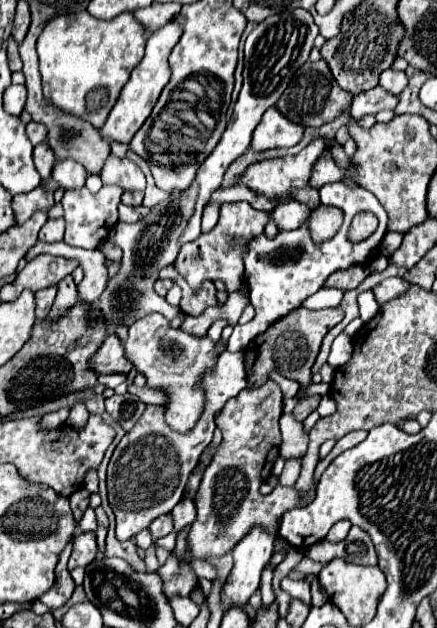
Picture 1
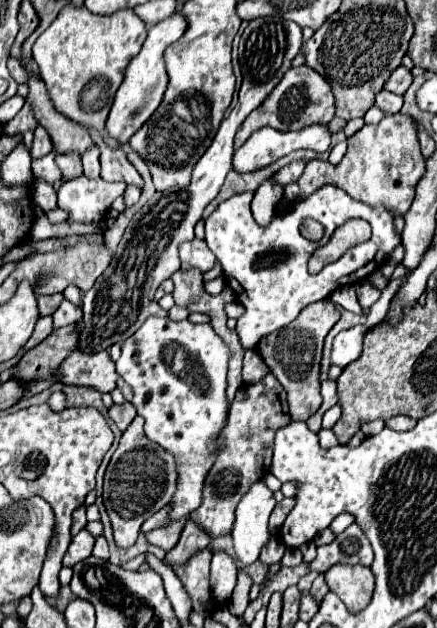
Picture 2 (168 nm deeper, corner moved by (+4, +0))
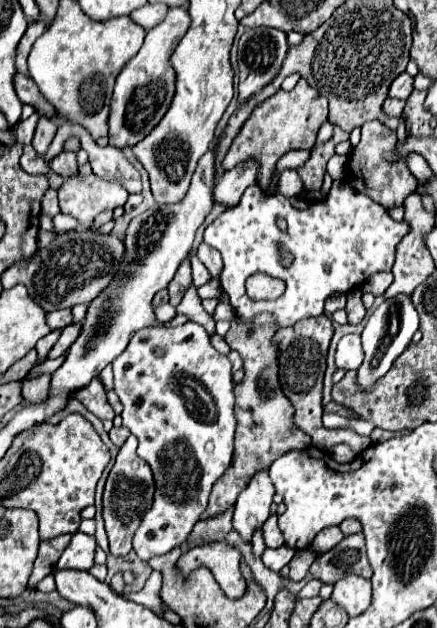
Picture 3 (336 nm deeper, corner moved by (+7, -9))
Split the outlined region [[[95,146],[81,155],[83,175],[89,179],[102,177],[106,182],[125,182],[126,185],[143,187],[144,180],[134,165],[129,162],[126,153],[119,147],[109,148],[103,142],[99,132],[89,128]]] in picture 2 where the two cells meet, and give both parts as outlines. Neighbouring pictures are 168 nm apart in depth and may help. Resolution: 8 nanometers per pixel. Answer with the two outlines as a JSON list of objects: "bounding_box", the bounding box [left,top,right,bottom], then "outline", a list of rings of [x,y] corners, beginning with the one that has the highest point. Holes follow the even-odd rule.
[{"bounding_box":[89,128,144,187],"outline":[[[89,128],[90,135],[100,151],[101,177],[106,182],[125,182],[126,185],[143,187],[144,180],[138,174],[134,165],[129,162],[126,153],[119,147],[118,149],[109,148],[103,142],[99,132]]]},{"bounding_box":[81,145,101,179],"outline":[[[95,145],[81,155],[83,175],[86,176],[86,178],[97,179],[101,177],[100,154],[98,146]]]}]

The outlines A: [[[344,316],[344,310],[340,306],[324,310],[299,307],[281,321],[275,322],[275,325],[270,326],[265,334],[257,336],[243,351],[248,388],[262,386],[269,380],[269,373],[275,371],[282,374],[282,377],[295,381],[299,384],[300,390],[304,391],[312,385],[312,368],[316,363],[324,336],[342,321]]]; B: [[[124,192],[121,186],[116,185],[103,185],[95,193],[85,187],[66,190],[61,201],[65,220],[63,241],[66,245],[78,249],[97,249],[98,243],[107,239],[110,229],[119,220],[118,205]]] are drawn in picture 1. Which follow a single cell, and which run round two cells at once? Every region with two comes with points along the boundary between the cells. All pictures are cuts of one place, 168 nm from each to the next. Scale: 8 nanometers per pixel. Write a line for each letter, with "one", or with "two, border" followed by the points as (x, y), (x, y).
A: one
B: one

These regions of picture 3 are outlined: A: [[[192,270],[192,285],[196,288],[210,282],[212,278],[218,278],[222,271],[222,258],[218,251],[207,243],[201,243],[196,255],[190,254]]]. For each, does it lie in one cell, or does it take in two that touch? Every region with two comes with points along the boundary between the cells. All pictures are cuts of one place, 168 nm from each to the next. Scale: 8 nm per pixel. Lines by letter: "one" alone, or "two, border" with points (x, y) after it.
A: two, border (196, 255), (204, 266), (212, 277)

